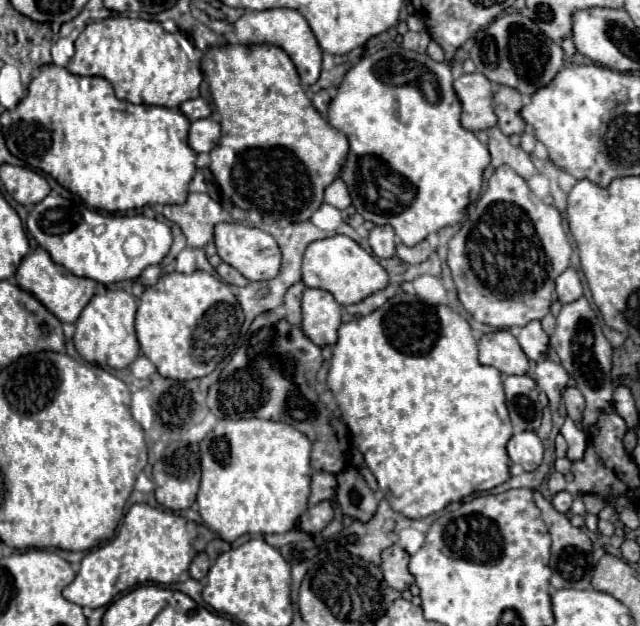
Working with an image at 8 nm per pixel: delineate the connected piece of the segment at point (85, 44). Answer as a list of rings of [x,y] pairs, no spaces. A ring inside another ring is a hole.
[[[106,17],[86,25],[86,29],[78,35],[76,53],[70,59],[68,71],[74,75],[104,77],[114,85],[118,99],[174,109],[186,99],[198,97],[203,80],[193,43],[186,33],[175,33],[181,35],[174,37],[172,33],[166,33],[158,21]]]

